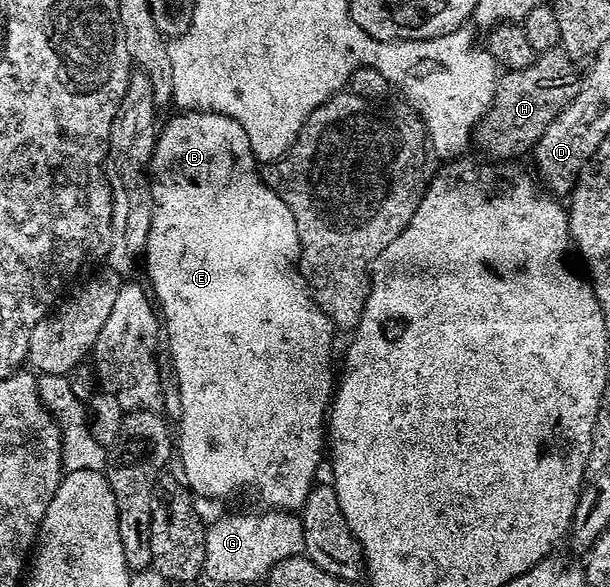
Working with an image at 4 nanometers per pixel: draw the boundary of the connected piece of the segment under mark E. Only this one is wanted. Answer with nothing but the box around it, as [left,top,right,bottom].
[148,179,334,509]

